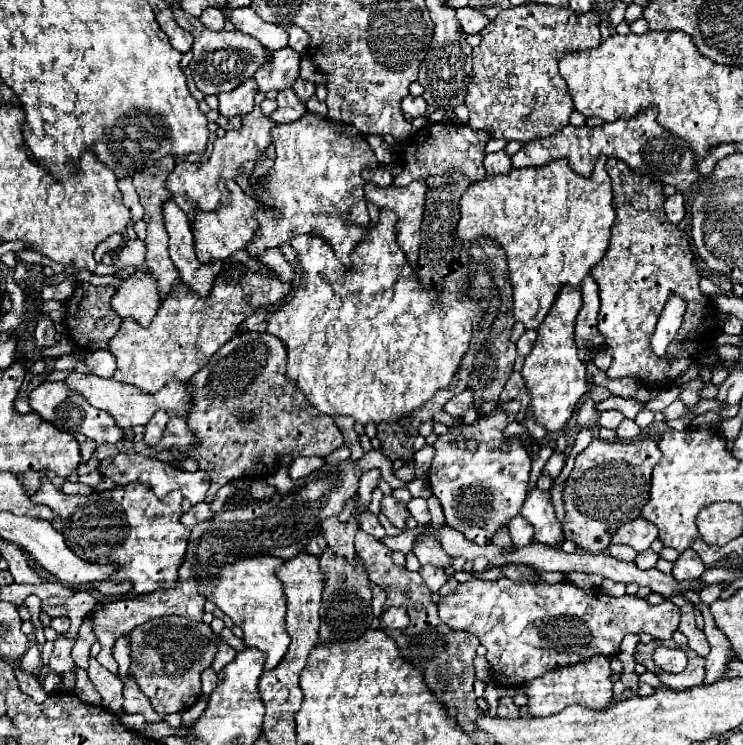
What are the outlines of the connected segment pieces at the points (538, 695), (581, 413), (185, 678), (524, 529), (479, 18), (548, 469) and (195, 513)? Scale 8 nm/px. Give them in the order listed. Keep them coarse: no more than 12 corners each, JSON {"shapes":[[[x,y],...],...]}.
{"shapes":[[[592,656],[526,684],[536,718],[612,702],[610,660]],[[594,400],[580,406],[578,426],[594,428],[600,414],[594,410]],[[208,624],[136,626],[130,674],[160,716],[200,698],[216,656]],[[518,514],[508,522],[518,546],[532,542],[532,526]],[[458,8],[458,22],[466,34],[478,32],[490,22],[476,8]],[[552,454],[544,466],[544,474],[552,480],[564,468],[564,454]],[[206,502],[194,504],[180,520],[184,526],[214,518]]]}

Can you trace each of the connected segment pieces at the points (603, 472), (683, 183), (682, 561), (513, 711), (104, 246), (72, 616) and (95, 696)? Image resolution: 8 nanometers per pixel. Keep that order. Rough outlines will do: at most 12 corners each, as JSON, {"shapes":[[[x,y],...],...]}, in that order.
{"shapes":[[[594,438],[564,488],[564,538],[598,554],[650,500],[652,438]],[[654,106],[628,122],[564,126],[524,144],[512,166],[566,158],[590,176],[604,152],[638,174],[686,190],[698,180],[686,140]],[[694,550],[674,562],[676,580],[696,580],[706,570]],[[517,686],[498,700],[500,718],[520,718],[520,708],[513,702]],[[114,234],[100,243],[94,251],[94,258],[101,261],[109,250],[118,249],[121,234]],[[90,590],[70,598],[48,598],[42,612],[50,618],[66,616],[64,636],[75,639],[84,616],[96,606]],[[76,672],[76,694],[92,706],[102,706],[102,696],[96,692],[88,674]]]}

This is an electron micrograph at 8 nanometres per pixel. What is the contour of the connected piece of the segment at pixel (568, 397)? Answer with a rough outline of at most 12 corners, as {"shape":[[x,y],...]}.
{"shape":[[560,288],[522,376],[526,414],[562,430],[590,390],[574,344],[580,288]]}

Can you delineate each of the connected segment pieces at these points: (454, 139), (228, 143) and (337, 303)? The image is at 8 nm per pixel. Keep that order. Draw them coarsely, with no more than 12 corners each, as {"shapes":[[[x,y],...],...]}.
{"shapes":[[[430,124],[414,132],[394,186],[460,170],[486,176],[486,130]],[[256,104],[214,140],[206,162],[178,162],[166,188],[188,214],[228,200],[248,160],[264,158],[276,124]],[[380,210],[350,268],[290,242],[266,314],[324,414],[380,424],[450,386],[480,302],[436,294]]]}

